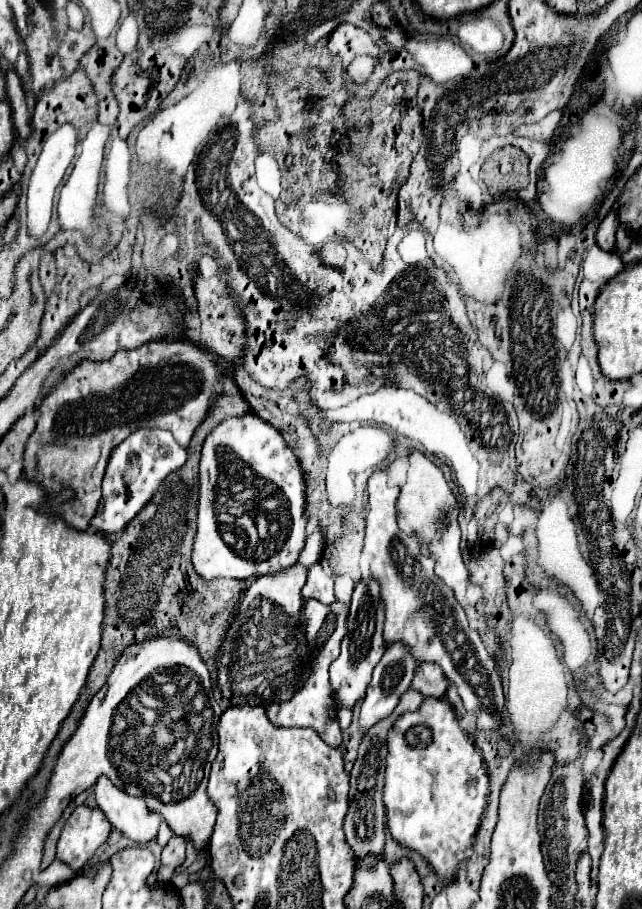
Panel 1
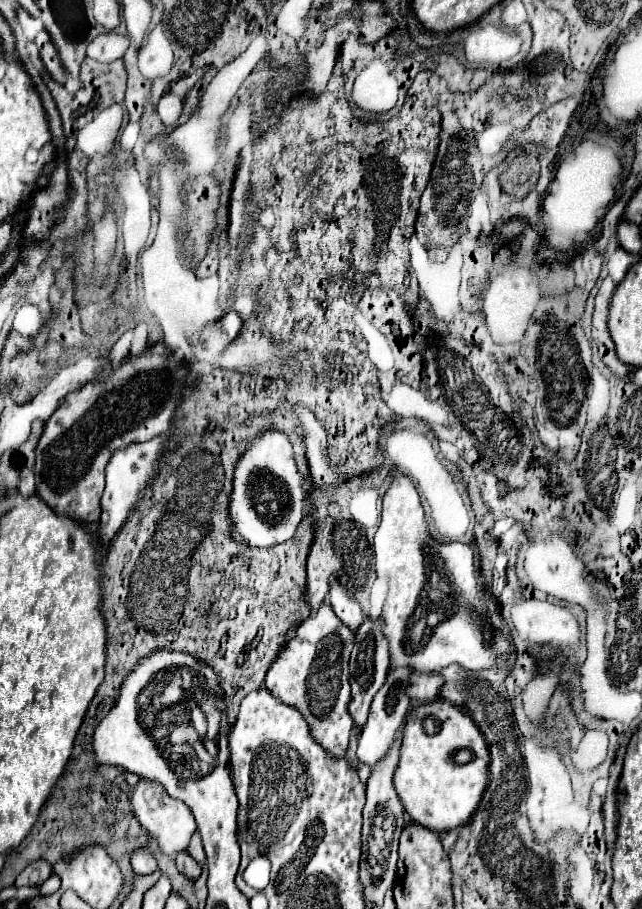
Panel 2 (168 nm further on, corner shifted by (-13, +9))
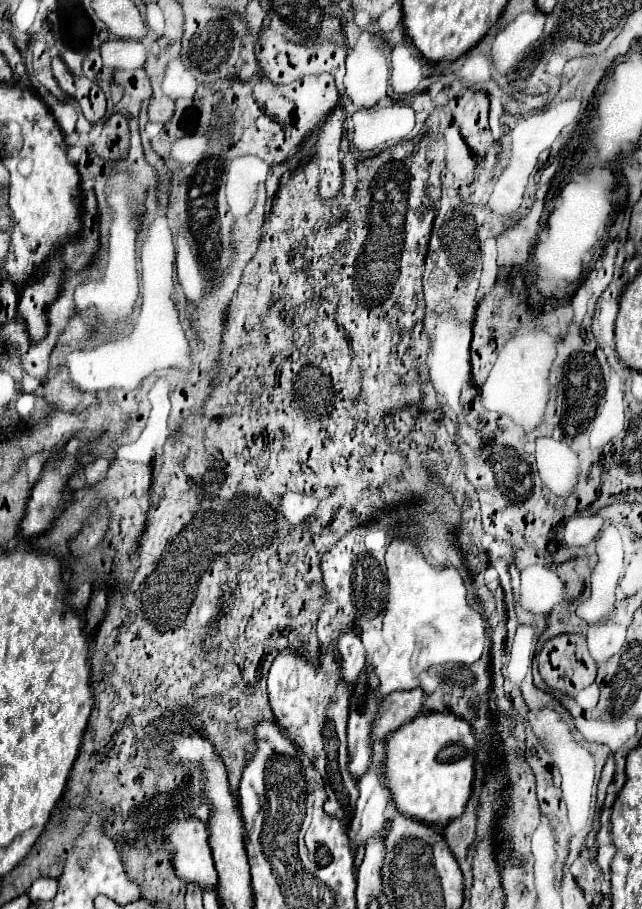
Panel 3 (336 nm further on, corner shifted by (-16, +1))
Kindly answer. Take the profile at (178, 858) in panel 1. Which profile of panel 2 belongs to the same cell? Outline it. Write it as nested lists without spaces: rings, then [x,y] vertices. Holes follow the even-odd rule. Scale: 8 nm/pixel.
[[[177,853],[177,869],[191,879],[197,879],[201,875],[201,865],[189,853]]]

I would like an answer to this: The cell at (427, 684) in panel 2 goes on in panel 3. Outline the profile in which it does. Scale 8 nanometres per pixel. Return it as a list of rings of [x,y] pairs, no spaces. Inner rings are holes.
[[[422,689],[398,691],[380,699],[378,713],[372,721],[372,739],[386,739],[394,729],[408,723],[422,711]]]

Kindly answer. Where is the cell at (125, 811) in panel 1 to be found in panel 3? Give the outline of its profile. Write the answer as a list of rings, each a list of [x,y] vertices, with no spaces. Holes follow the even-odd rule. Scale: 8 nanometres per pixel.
[[[198,819],[172,821],[168,841],[166,841],[166,851],[174,855],[172,861],[174,861],[174,869],[176,869],[176,875],[178,875],[180,881],[192,883],[192,885],[200,887],[202,891],[216,889],[218,873],[216,873],[212,849],[210,849],[210,843],[208,843],[208,829],[204,827],[202,821],[198,821]]]

